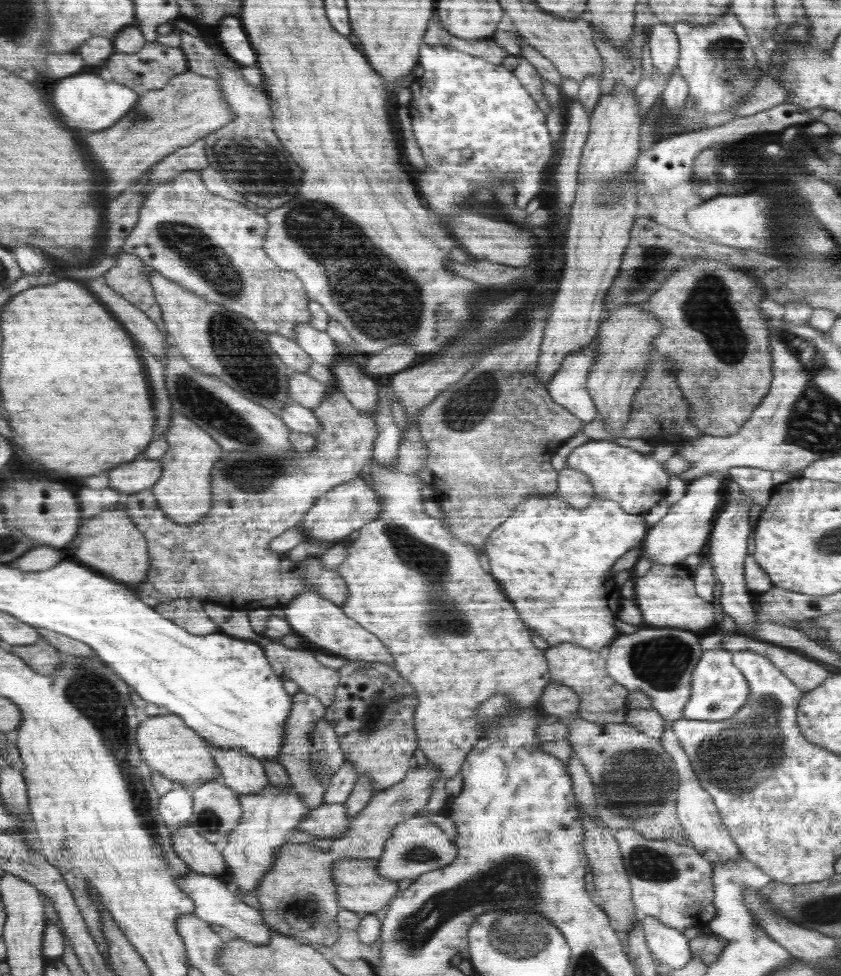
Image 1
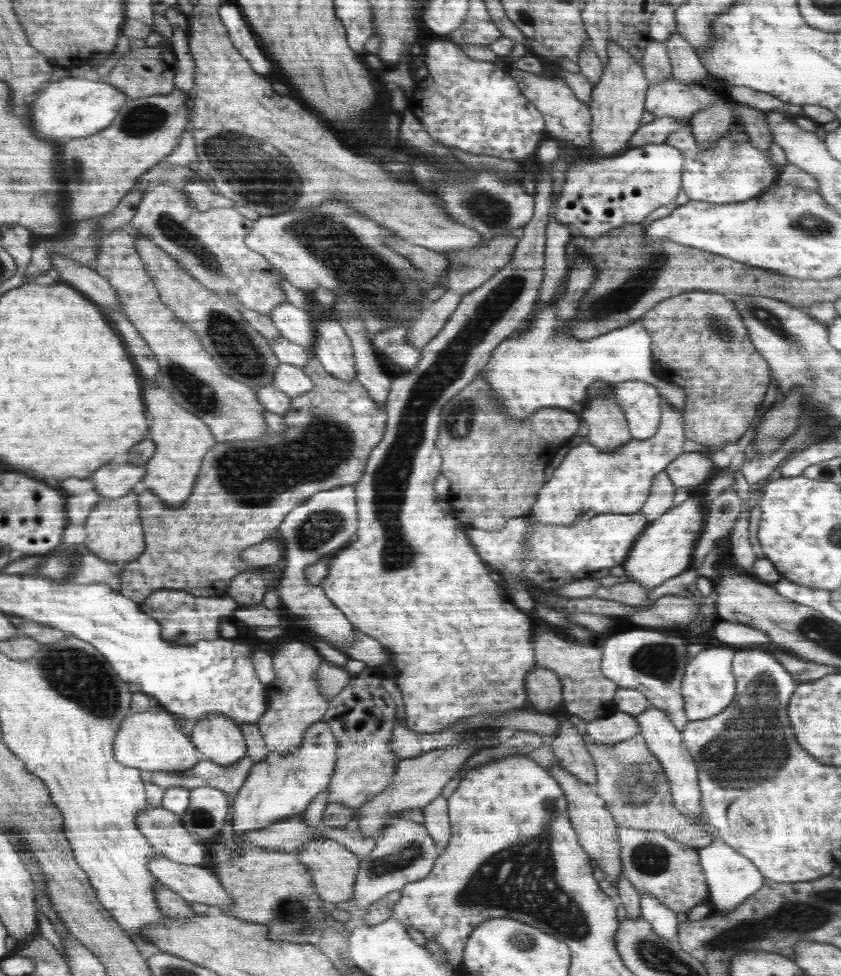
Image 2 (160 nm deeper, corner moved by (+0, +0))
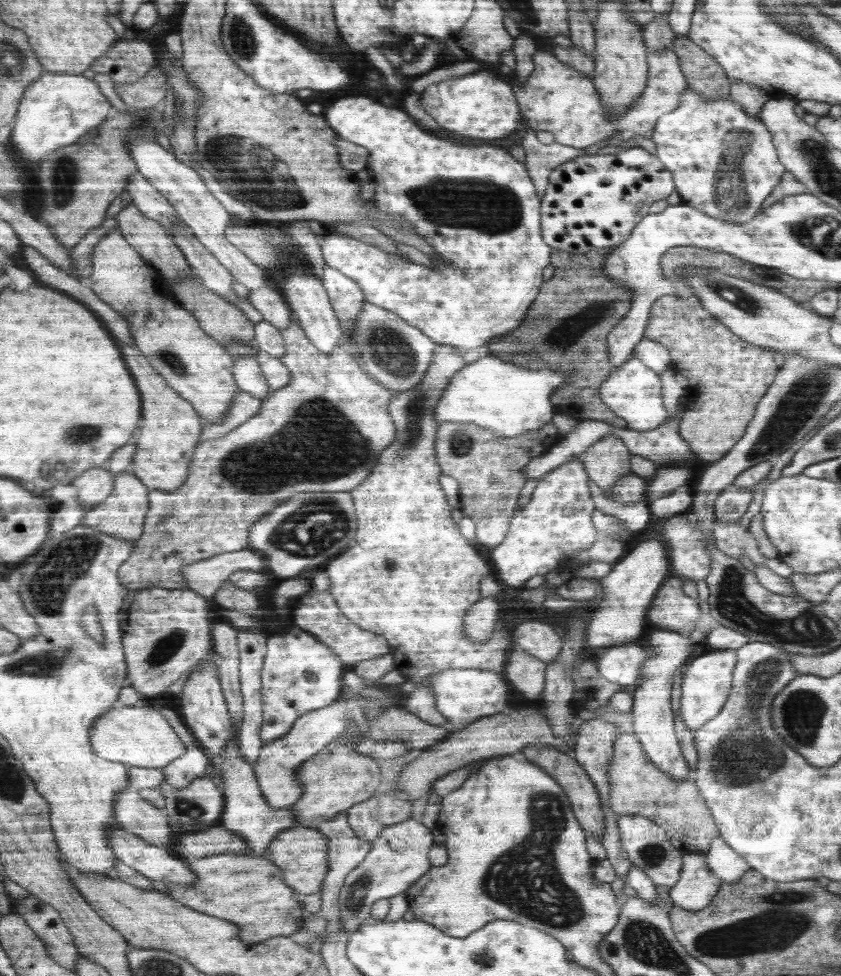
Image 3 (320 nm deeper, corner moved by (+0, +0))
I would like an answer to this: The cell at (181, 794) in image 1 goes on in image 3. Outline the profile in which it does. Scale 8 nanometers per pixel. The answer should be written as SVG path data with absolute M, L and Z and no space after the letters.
M196 744L186 746L185 754L162 768L165 781L175 789L186 788L192 780L206 772L209 756Z

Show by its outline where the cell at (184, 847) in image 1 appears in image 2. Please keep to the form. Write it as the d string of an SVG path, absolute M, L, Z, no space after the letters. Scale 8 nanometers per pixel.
M150 806L148 811L142 811L141 816L138 816L138 827L148 837L149 843L153 845L158 854L164 855L170 860L208 868L210 862L215 858L210 855L208 844L201 842L195 835L184 828L181 816L165 808Z

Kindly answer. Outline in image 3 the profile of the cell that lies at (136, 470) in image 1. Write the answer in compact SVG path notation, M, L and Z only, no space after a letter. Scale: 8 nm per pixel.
M103 467L90 469L77 479L72 480L72 486L78 489L77 499L86 507L100 504L112 494L117 478L109 469Z

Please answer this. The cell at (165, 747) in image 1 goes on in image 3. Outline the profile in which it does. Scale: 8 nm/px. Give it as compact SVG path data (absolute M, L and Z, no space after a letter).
M148 702L122 708L112 706L108 714L102 715L93 724L90 739L93 748L106 761L119 762L126 767L164 768L185 754L176 732L168 726L160 711L152 710Z

